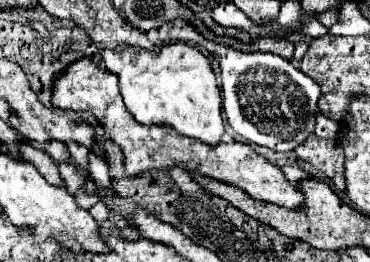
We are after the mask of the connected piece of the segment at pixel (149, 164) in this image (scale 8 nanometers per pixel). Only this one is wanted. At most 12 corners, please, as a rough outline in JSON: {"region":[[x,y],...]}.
{"region":[[80,58],[52,106],[90,112],[130,176],[180,166],[262,202],[302,204],[278,166],[230,140],[206,146],[142,126],[118,76]]}

